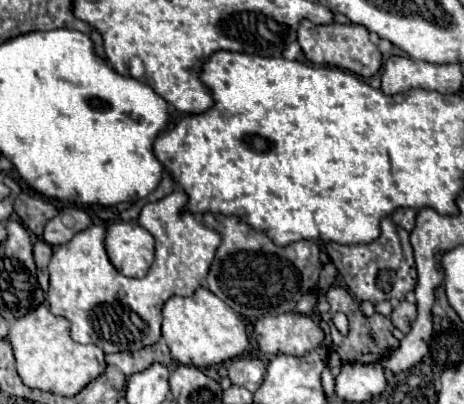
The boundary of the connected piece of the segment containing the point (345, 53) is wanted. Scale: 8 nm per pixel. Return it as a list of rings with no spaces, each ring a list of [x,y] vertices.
[[[302,20],[298,26],[298,44],[304,52],[304,56],[314,62],[314,64],[326,64],[326,66],[336,66],[342,70],[350,70],[358,76],[372,76],[382,68],[382,54],[376,48],[376,44],[370,42],[368,30],[358,24],[322,24],[316,26],[308,20]]]

